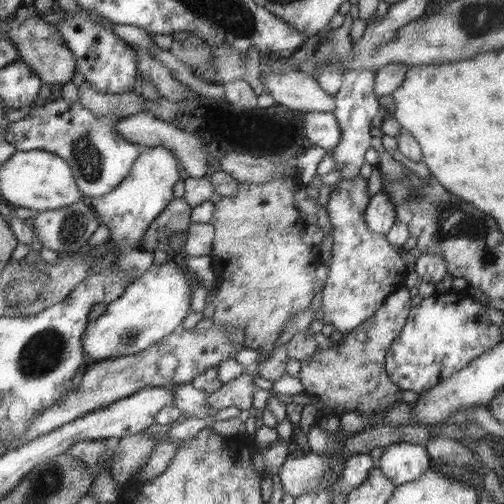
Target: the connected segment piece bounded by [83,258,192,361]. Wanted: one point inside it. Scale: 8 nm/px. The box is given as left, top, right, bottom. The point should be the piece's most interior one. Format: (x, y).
(151, 308)

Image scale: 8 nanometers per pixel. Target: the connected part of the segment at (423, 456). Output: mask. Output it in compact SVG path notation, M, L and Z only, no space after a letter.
M400 442L383 447L379 468L394 485L401 486L421 478L431 466L425 445Z

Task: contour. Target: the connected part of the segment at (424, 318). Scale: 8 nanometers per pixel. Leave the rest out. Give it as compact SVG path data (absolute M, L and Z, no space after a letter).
M456 290L440 292L423 298L410 312L410 324L394 340L385 358L390 380L402 390L426 393L454 373L462 370L482 353L498 345L500 326L488 322L484 306L476 300L456 294Z

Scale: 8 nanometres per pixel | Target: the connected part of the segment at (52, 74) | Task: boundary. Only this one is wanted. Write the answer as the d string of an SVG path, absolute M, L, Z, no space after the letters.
M22 4L14 12L10 28L7 38L14 41L21 60L28 64L35 73L38 73L43 81L51 85L66 84L72 81L77 72L77 57L58 32L56 25L44 21L33 7L25 7Z

